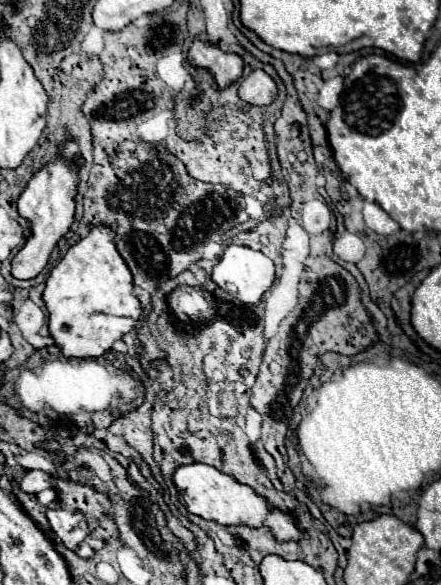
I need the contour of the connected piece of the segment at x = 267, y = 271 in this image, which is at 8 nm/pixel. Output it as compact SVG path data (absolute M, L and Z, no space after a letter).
M228 245L222 259L218 261L218 265L212 271L212 281L216 281L226 293L234 295L236 299L240 299L242 303L256 303L264 291L268 291L272 287L276 279L274 273L274 261L270 257L266 257L262 251L254 251L250 247L244 245Z

